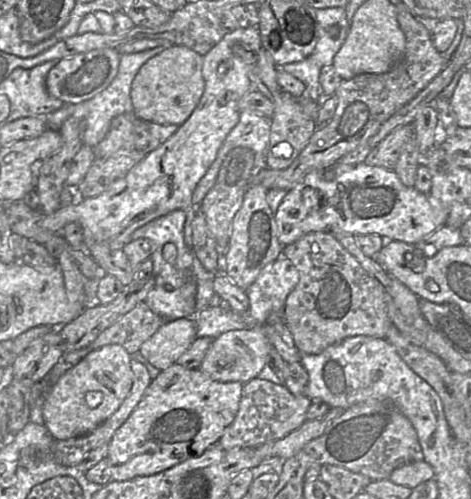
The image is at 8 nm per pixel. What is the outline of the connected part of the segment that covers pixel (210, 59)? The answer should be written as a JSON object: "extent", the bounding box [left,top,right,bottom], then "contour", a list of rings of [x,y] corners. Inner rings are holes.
{"extent":[42,26,261,249],"contour":[[[258,26],[239,28],[226,34],[203,56],[202,76],[205,81],[203,95],[190,117],[179,126],[177,131],[98,196],[63,204],[53,213],[42,215],[44,228],[60,233],[65,224],[74,222],[82,229],[84,245],[107,242],[111,249],[122,249],[130,241],[132,233],[141,226],[174,210],[186,210],[192,206],[192,195],[197,184],[215,160],[227,135],[239,121],[241,112],[238,102],[252,89],[249,73],[256,65],[261,48]]]}

